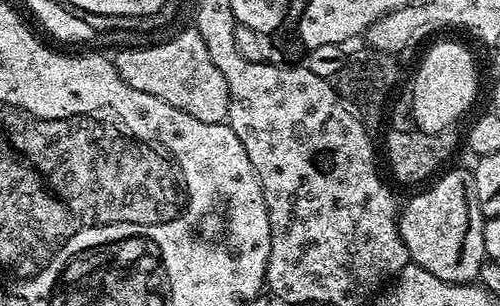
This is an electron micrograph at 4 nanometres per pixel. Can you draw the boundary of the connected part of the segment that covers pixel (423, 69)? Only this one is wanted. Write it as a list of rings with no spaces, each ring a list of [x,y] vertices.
[[[437,42],[429,51],[425,54],[425,59],[417,66],[417,75],[413,78],[413,122],[412,125],[416,129],[422,130],[423,132],[439,132],[440,130],[447,130],[456,127],[457,121],[468,112],[473,106],[473,101],[477,98],[477,62],[473,59],[473,54],[465,46],[460,46],[457,42]]]

